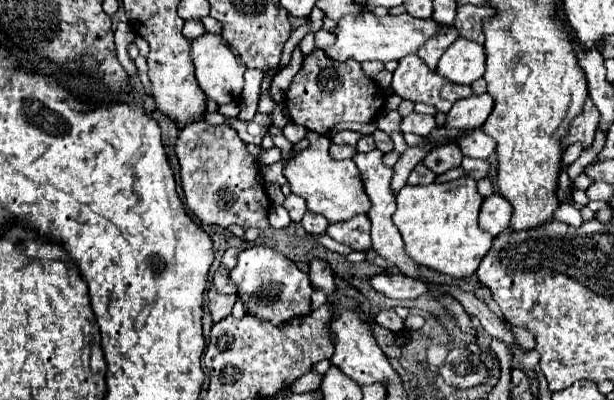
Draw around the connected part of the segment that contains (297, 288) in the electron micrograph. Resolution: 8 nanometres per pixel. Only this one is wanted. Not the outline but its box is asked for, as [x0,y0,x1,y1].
[230,245,312,327]

